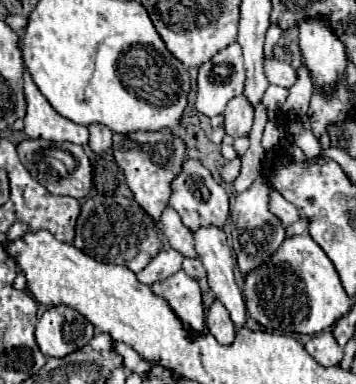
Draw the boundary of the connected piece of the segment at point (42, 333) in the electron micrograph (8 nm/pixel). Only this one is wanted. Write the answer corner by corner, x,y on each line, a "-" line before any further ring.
51,307
37,323
35,339
45,357
67,357
89,343
95,329
71,307

